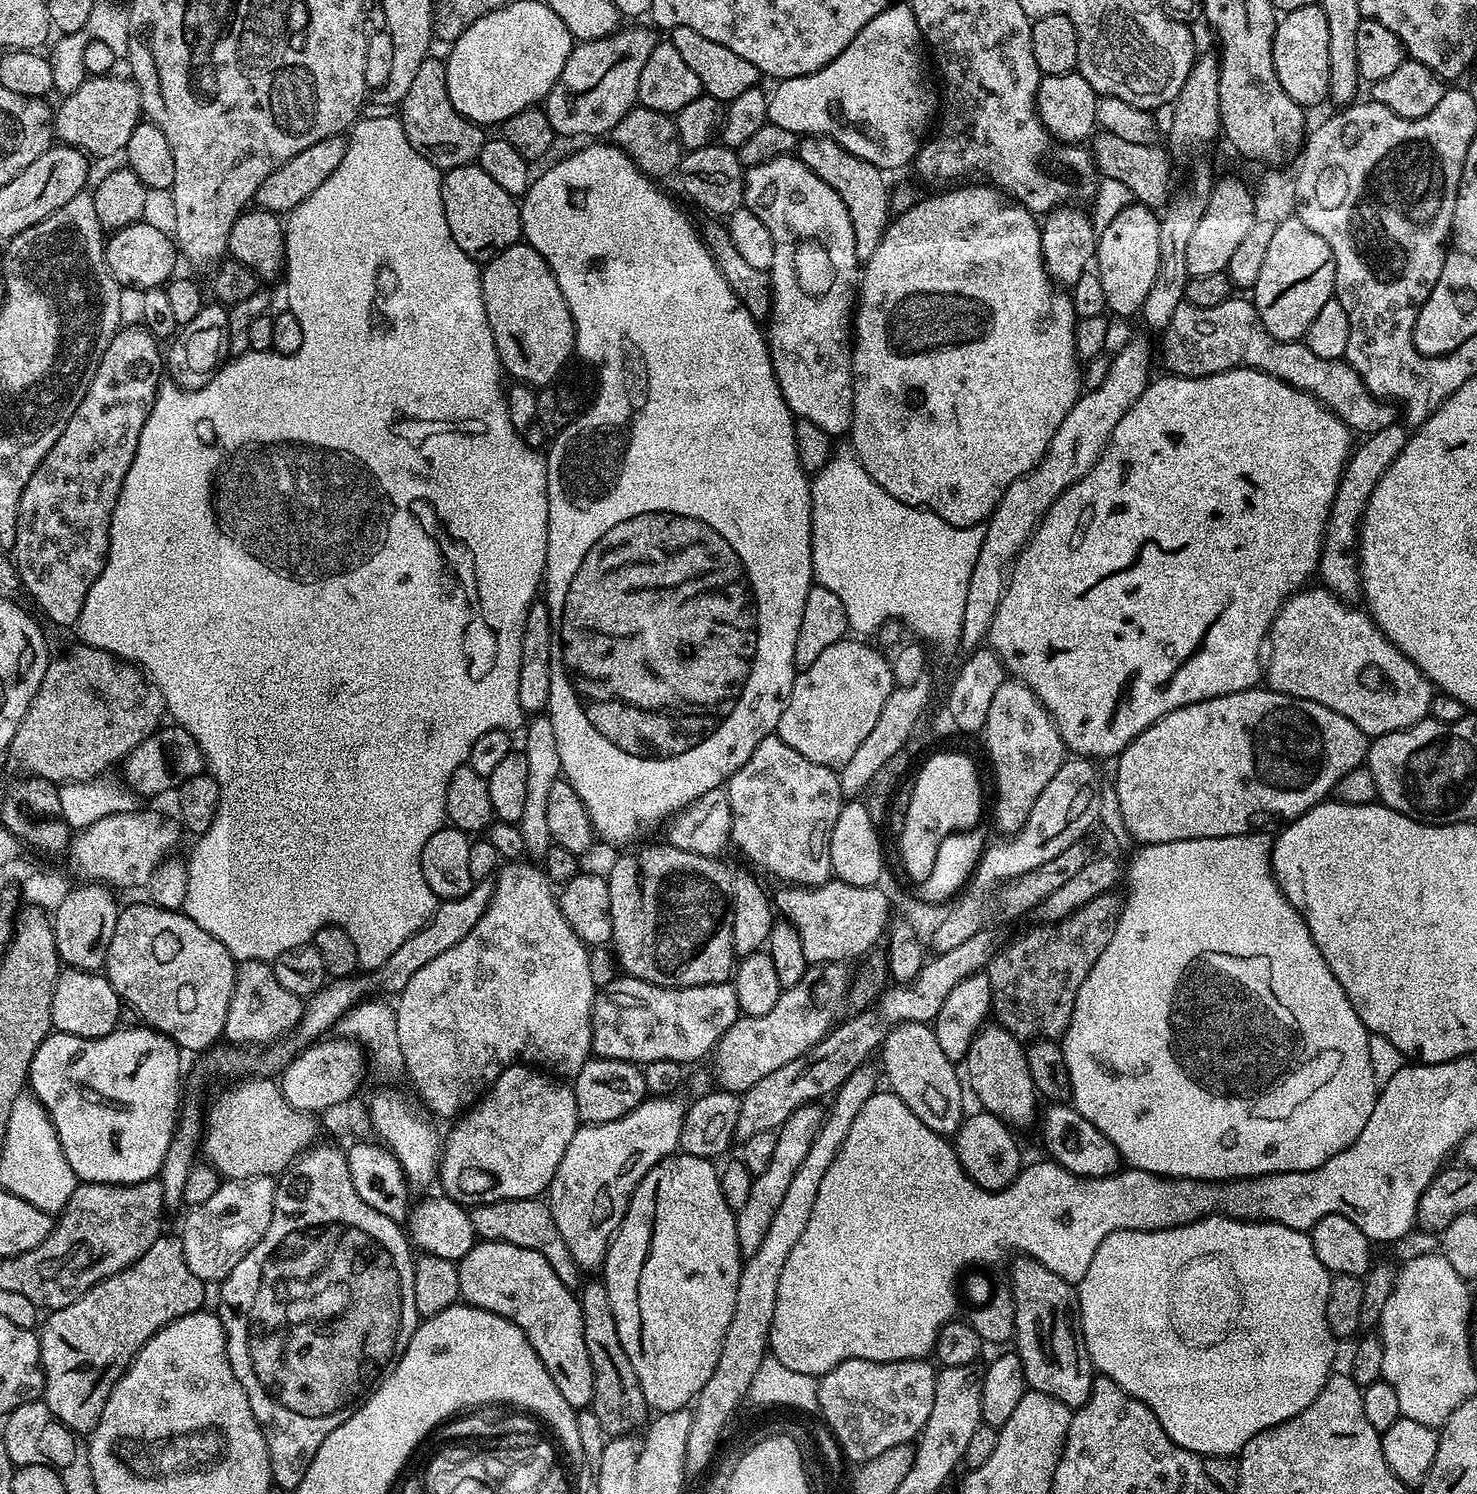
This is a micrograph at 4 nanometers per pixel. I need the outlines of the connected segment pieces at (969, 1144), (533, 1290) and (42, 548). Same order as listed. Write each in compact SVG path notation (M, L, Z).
M979 1111L965 1115L954 1135L956 1157L962 1170L979 1188L988 1192L1000 1192L1009 1188L1022 1171L1020 1148L1016 1145L1013 1129L994 1114Z
M497 1240L476 1242L473 1248L458 1261L458 1286L460 1287L460 1300L463 1303L470 1304L473 1308L481 1308L487 1312L498 1314L502 1318L514 1322L514 1326L518 1326L518 1330L522 1330L526 1334L526 1338L530 1342L530 1346L534 1346L534 1350L538 1354L542 1366L546 1366L546 1374L550 1374L550 1378L554 1378L554 1386L558 1386L558 1390L562 1393L562 1398L566 1398L566 1402L570 1402L572 1408L584 1410L591 1405L592 1399L594 1398L594 1370L590 1362L590 1354L586 1350L586 1338L582 1334L582 1310L580 1309L580 1301L577 1293L573 1289L567 1288L562 1282L562 1278L558 1278L558 1274L554 1274L550 1262L546 1262L546 1258L542 1258L542 1254L538 1254L534 1250L526 1250L522 1246L503 1244Z
M143 326L121 327L116 337L104 347L88 395L64 423L60 435L53 439L52 449L46 458L42 458L22 492L14 545L16 574L22 588L24 584L25 590L36 599L37 606L64 628L79 625L86 594L108 561L112 515L120 491L124 489L126 474L134 462L142 426L146 426L146 418L156 401L156 389L162 383L162 348L156 344L159 344L157 337Z

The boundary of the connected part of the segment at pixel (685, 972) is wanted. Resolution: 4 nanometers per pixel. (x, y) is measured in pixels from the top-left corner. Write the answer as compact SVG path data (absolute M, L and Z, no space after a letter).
M661 842L653 848L644 848L633 860L620 856L612 864L612 869L606 872L608 889L610 890L610 918L612 919L611 947L616 947L616 956L620 959L623 971L633 976L635 980L645 980L647 984L657 984L663 988L693 988L707 984L727 984L734 972L734 953L732 950L732 927L734 914L732 913L732 878L733 873L728 872L724 864L719 864L719 859L694 854L686 850L678 850Z

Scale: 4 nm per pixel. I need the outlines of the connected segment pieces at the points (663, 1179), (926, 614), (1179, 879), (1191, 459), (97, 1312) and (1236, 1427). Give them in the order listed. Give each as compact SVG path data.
M673 1154L664 1160L659 1160L634 1190L632 1200L628 1204L628 1213L624 1215L619 1230L613 1236L608 1246L608 1257L604 1259L602 1265L602 1279L610 1294L610 1310L614 1310L614 1322L618 1326L618 1338L622 1342L622 1350L626 1350L630 1366L634 1366L634 1374L638 1374L638 1382L642 1386L642 1394L649 1409L657 1413L688 1408L700 1395L702 1386L706 1386L706 1382L710 1382L710 1374L714 1374L714 1366L718 1366L718 1358L722 1354L722 1342L726 1338L730 1318L734 1318L734 1298L738 1294L738 1278L742 1267L736 1233L736 1212L728 1205L728 1200L724 1197L724 1188L720 1185L720 1176L712 1164L715 1163L703 1156L683 1154Z
M848 450L833 451L811 477L810 487L812 575L816 584L838 594L842 606L846 606L849 629L856 634L876 634L888 621L897 621L925 645L933 644L940 652L957 651L962 618L966 614L966 590L970 590L970 574L974 574L974 562L978 562L978 550L982 550L985 525L955 528L930 511L898 502L898 498L886 494L886 490L866 474L859 460Z
M1249 834L1249 835L1246 835L1246 836L1223 836L1223 837L1222 837L1222 838L1202 838L1202 839L1201 839L1201 840L1183 840L1183 841L1182 841L1182 842L1166 842L1166 843L1165 843L1165 844L1149 844L1149 845L1147 845L1147 846L1144 846L1144 847L1141 847L1141 848L1140 848L1140 849L1139 849L1139 851L1140 851L1140 853L1138 853L1138 854L1137 854L1137 856L1136 856L1136 858L1135 858L1135 859L1134 859L1134 860L1133 860L1133 862L1132 862L1132 865L1131 865L1131 864L1130 864L1130 863L1129 863L1129 864L1128 864L1128 865L1127 865L1127 868L1126 868L1126 885L1127 885L1127 884L1128 884L1128 900L1127 900L1127 896L1126 896L1126 899L1125 899L1125 900L1124 900L1124 901L1123 901L1123 904L1122 904L1122 907L1121 907L1121 909L1120 909L1120 920L1119 920L1119 922L1118 922L1118 923L1116 923L1116 929L1115 929L1115 930L1114 930L1114 938L1110 938L1110 946L1106 946L1106 950L1102 950L1102 954L1101 954L1101 955L1100 955L1100 957L1099 957L1099 958L1098 958L1098 959L1097 959L1097 960L1096 960L1096 961L1095 961L1095 962L1094 962L1094 966L1093 966L1093 967L1092 967L1092 969L1091 969L1091 970L1090 970L1090 974L1089 974L1089 975L1088 975L1088 977L1087 977L1087 978L1086 978L1086 982L1082 982L1082 986L1081 986L1081 987L1080 987L1080 989L1079 989L1079 990L1078 990L1078 998L1077 998L1077 999L1076 999L1076 1001L1075 1001L1075 1002L1074 1002L1074 1010L1073 1010L1073 1011L1072 1011L1072 1017L1071 1017L1071 1018L1070 1018L1070 1026L1069 1026L1069 1027L1068 1027L1068 1029L1067 1029L1067 1030L1065 1030L1065 1031L1064 1031L1064 1035L1063 1035L1063 1037L1062 1037L1062 1047L1063 1047L1063 1050L1064 1050L1064 1065L1065 1065L1065 1066L1066 1066L1066 1070L1067 1070L1067 1071L1068 1071L1068 1073L1069 1073L1069 1074L1070 1074L1070 1082L1071 1082L1071 1083L1072 1083L1072 1099L1071 1099L1071 1101L1070 1101L1070 1104L1071 1104L1071 1107L1073 1107L1073 1108L1075 1108L1075 1109L1076 1109L1076 1111L1078 1111L1078 1112L1080 1112L1080 1113L1081 1113L1081 1114L1082 1114L1082 1118L1086 1118L1086 1119L1087 1119L1087 1120L1088 1120L1088 1121L1090 1121L1090 1122L1091 1122L1091 1124L1093 1124L1093 1125L1094 1125L1094 1126L1098 1126L1098 1130L1102 1130L1102 1134L1106 1134L1106 1138L1110 1138L1110 1142L1111 1142L1111 1143L1112 1143L1112 1144L1113 1144L1113 1145L1114 1145L1114 1146L1115 1146L1115 1147L1116 1147L1116 1148L1117 1148L1117 1149L1118 1149L1118 1150L1119 1150L1119 1151L1120 1151L1120 1158L1121 1158L1121 1161L1123 1161L1123 1163L1124 1163L1124 1164L1125 1164L1125 1165L1128 1165L1128 1166L1131 1166L1131 1167L1133 1167L1133 1168L1141 1168L1141 1169L1142 1169L1142 1171L1144 1171L1144 1172L1155 1172L1155 1173L1159 1173L1159 1172L1160 1172L1160 1171L1161 1171L1161 1170L1163 1170L1163 1171L1164 1171L1164 1172L1165 1172L1165 1173L1168 1173L1168 1174L1179 1174L1179 1175L1180 1175L1180 1176L1181 1176L1181 1177L1184 1177L1184 1178L1211 1178L1211 1179L1212 1179L1212 1180L1213 1180L1213 1181L1216 1181L1216 1182L1224 1182L1224 1181L1227 1181L1227 1180L1228 1180L1228 1179L1229 1179L1229 1178L1247 1178L1247 1177L1249 1177L1249 1176L1268 1176L1268 1175L1269 1175L1269 1174L1270 1174L1270 1173L1272 1173L1272 1172L1312 1172L1312 1171L1314 1171L1314 1170L1315 1170L1315 1169L1316 1169L1316 1168L1320 1168L1320 1167L1322 1167L1322 1165L1323 1165L1323 1164L1324 1164L1324 1163L1326 1163L1326 1161L1328 1161L1328 1159L1329 1159L1329 1158L1331 1158L1331 1156L1333 1156L1333 1155L1334 1155L1334 1154L1338 1154L1338 1153L1339 1153L1339 1152L1344 1152L1344 1151L1345 1151L1345 1150L1346 1150L1346 1149L1347 1149L1347 1148L1349 1148L1349 1147L1350 1147L1350 1146L1351 1146L1351 1144L1353 1144L1353 1142L1354 1142L1354 1141L1356 1141L1356 1139L1357 1139L1357 1138L1358 1138L1358 1134L1362 1134L1362 1126L1366 1126L1366 1118L1370 1118L1370 1110L1374 1110L1374 1102L1375 1102L1375 1101L1376 1101L1376 1094L1377 1094L1377 1091L1378 1091L1378 1085L1377 1085L1377 1083L1376 1083L1376 1079L1375 1079L1375 1078L1374 1078L1374 1069L1373 1069L1373 1068L1372 1068L1372 1067L1371 1067L1371 1066L1370 1066L1370 1042L1369 1042L1369 1041L1368 1041L1368 1037L1369 1037L1369 1035L1370 1035L1370 1033L1369 1033L1369 1031L1368 1031L1368 1028L1367 1028L1367 1026L1366 1026L1366 1025L1365 1025L1365 1024L1364 1024L1364 1023L1362 1023L1362 1021L1361 1021L1361 1020L1360 1020L1360 1019L1359 1019L1359 1018L1358 1018L1358 1014L1357 1014L1357 1013L1356 1013L1356 1011L1355 1011L1355 1010L1354 1010L1354 1006L1353 1006L1353 1005L1352 1005L1352 1003L1351 1003L1351 1002L1350 1002L1350 998L1346 998L1346 994L1345 994L1345 993L1344 993L1344 991L1343 991L1343 990L1342 990L1342 986L1341 986L1341 985L1340 985L1340 983L1339 983L1339 982L1338 982L1338 978L1334 978L1334 974L1333 974L1333 973L1332 973L1332 971L1331 971L1331 970L1330 970L1330 966L1326 966L1326 958L1322 958L1322 954L1321 954L1321 953L1320 953L1320 951L1319 951L1319 950L1318 950L1318 946L1317 946L1317 945L1316 945L1316 943L1315 943L1315 942L1314 942L1314 938L1313 938L1313 937L1312 937L1312 935L1311 935L1311 934L1310 934L1310 930L1309 930L1309 929L1308 929L1308 927L1307 927L1307 926L1306 926L1306 922L1305 922L1305 921L1304 921L1304 920L1303 920L1303 919L1302 919L1302 918L1301 918L1301 917L1300 917L1300 914L1299 914L1299 912L1297 912L1297 911L1296 911L1296 908L1295 908L1295 906L1294 906L1294 905L1293 905L1293 904L1292 904L1292 903L1290 903L1290 902L1289 902L1289 900L1287 900L1287 898L1285 898L1285 897L1284 897L1284 892L1283 892L1283 890L1281 890L1281 888L1280 888L1280 887L1278 887L1278 886L1277 886L1277 884L1276 884L1276 877L1275 877L1275 876L1273 876L1273 875L1272 875L1272 846L1273 846L1273 841L1272 841L1272 840L1271 840L1271 839L1269 839L1269 840L1267 840L1267 838L1266 838L1266 837L1264 837L1264 834Z
M1232 368L1227 372L1214 373L1212 376L1184 377L1171 374L1164 374L1161 380L1153 379L1148 388L1140 395L1140 400L1122 414L1122 422L1114 426L1112 437L1108 439L1108 445L1104 447L1104 453L1098 458L1098 462L1085 476L1078 482L1074 482L1060 495L1050 506L1047 516L1040 521L1028 543L1024 545L1020 555L1016 557L1010 568L1010 575L1006 585L1006 591L994 618L988 627L986 637L987 647L995 652L1001 664L1015 679L1021 684L1026 685L1032 693L1044 703L1044 708L1048 711L1052 721L1056 724L1056 729L1060 731L1060 736L1064 739L1064 747L1069 753L1075 754L1080 758L1097 758L1096 756L1119 757L1124 748L1138 734L1145 732L1154 722L1161 720L1166 714L1178 710L1182 706L1197 704L1199 700L1209 700L1215 696L1225 696L1231 692L1243 692L1246 688L1255 688L1262 680L1262 649L1266 644L1268 628L1272 624L1272 619L1280 611L1285 600L1293 592L1299 592L1309 583L1308 579L1317 575L1320 567L1320 547L1324 545L1324 527L1328 525L1328 515L1332 509L1334 496L1340 486L1340 477L1344 474L1344 465L1347 464L1350 453L1354 448L1353 433L1350 431L1336 413L1329 410L1319 400L1309 392L1300 390L1280 381L1277 377L1272 377L1257 368Z
M160 1235L129 1268L98 1282L70 1306L49 1311L45 1320L43 1317L38 1335L40 1365L44 1368L44 1403L70 1431L92 1433L112 1388L142 1346L170 1322L203 1307L204 1281L186 1266L179 1235Z
M1243 1220L1233 1221L1232 1227L1235 1228L1229 1230L1228 1236L1192 1236L1193 1229L1188 1226L1182 1228L1166 1228L1162 1232L1114 1232L1111 1236L1105 1238L1102 1242L1102 1246L1098 1246L1094 1258L1090 1258L1090 1270L1086 1270L1086 1274L1078 1282L1078 1315L1080 1317L1080 1330L1086 1334L1088 1357L1092 1359L1093 1369L1101 1376L1109 1376L1109 1378L1126 1394L1130 1394L1134 1398L1138 1398L1142 1401L1146 1406L1150 1406L1150 1410L1154 1410L1158 1422L1162 1422L1162 1430L1166 1430L1166 1434L1169 1438L1178 1446L1182 1446L1186 1450L1196 1453L1196 1455L1201 1458L1206 1456L1235 1457L1244 1449L1246 1442L1250 1442L1250 1438L1254 1438L1254 1434L1258 1434L1267 1428L1278 1426L1282 1422L1294 1418L1302 1410L1306 1410L1306 1406L1310 1406L1310 1402L1314 1402L1314 1398L1318 1398L1322 1386L1334 1372L1332 1359L1336 1356L1337 1341L1334 1339L1330 1326L1326 1322L1326 1302L1330 1294L1333 1273L1329 1272L1326 1266L1322 1266L1322 1262L1318 1262L1318 1254L1314 1254L1311 1235L1297 1234L1293 1228L1268 1226L1265 1227L1268 1229L1259 1236L1259 1234L1252 1229L1255 1227L1246 1226Z

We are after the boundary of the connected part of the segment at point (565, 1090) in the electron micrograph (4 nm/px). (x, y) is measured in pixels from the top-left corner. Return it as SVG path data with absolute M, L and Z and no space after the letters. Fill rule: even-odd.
M511 1064L453 1124L456 1125L449 1130L448 1136L446 1132L442 1140L442 1151L438 1157L438 1184L444 1187L442 1192L445 1197L463 1206L475 1206L499 1200L539 1197L551 1184L558 1170L558 1162L562 1162L562 1154L566 1154L566 1146L570 1146L570 1138L574 1138L582 1121L576 1099L567 1083L527 1064Z

